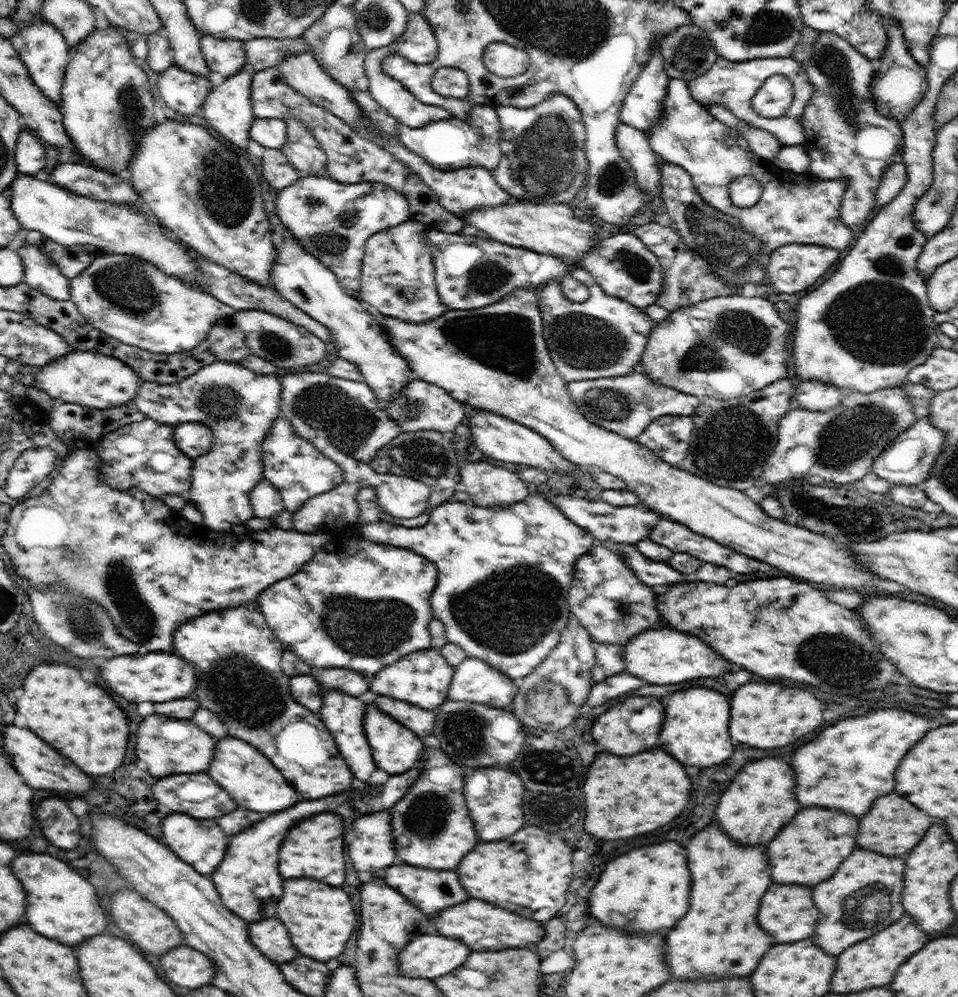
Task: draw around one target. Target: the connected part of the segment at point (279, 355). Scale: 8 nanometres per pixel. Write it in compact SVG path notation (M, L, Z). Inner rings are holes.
M237 309L232 317L245 334L251 354L270 361L277 368L296 368L318 364L326 356L326 345L323 340L303 326L296 326L293 322L280 318L278 315L263 310Z

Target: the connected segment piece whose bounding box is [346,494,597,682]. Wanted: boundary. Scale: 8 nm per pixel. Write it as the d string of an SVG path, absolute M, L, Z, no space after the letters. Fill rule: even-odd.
M528 495L526 500L509 504L508 506L486 507L478 506L472 500L457 501L454 499L444 501L442 504L435 506L430 511L430 518L424 526L416 526L415 528L407 528L406 526L397 526L388 522L372 522L366 524L359 529L350 529L347 537L360 537L370 542L380 542L382 544L390 544L392 546L402 547L406 550L412 550L416 554L421 554L424 558L430 560L437 568L437 585L430 597L431 609L433 610L434 620L440 620L444 623L445 633L449 643L458 645L468 657L480 658L487 662L495 669L501 670L506 677L510 677L513 681L518 682L522 678L528 676L553 650L559 643L562 629L572 617L570 607L567 603L571 582L573 579L573 565L581 557L582 554L588 552L596 539L588 533L584 528L574 524L557 506L554 506L544 495Z

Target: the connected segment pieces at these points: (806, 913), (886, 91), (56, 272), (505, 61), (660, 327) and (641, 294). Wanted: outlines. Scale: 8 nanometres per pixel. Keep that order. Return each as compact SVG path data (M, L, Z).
M772 884L764 898L762 906L758 912L758 924L774 936L776 944L788 944L788 942L798 942L814 934L816 922L818 922L818 908L812 902L812 890L806 886L782 886L782 884Z
M898 21L887 23L888 44L886 50L882 52L882 58L876 63L872 90L876 93L876 110L881 112L886 118L898 120L899 122L907 117L909 112L916 108L927 91L926 68L918 64L908 52L904 42L904 33Z
M32 243L20 245L17 251L24 265L23 281L30 288L39 290L57 301L71 298L69 279L61 273L56 263L47 254Z
M492 42L482 55L486 68L504 78L521 75L530 67L528 54L519 47Z
M746 293L744 296L742 294L717 296L673 310L666 319L654 322L641 364L645 373L660 385L700 399L713 397L729 400L763 390L766 386L770 386L772 381L786 377L788 370L786 345L792 334L794 325L780 318L772 302L758 296L746 298Z
M634 233L602 237L597 248L593 248L579 264L595 278L606 294L621 298L639 309L657 304L663 287L663 268L659 258Z

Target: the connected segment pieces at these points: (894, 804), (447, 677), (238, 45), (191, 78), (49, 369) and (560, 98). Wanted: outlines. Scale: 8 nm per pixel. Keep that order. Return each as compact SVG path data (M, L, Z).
M892 792L874 800L874 806L870 808L870 812L866 812L864 818L860 820L858 846L886 854L886 856L904 858L922 840L922 836L930 826L932 826L932 820L926 812L918 810L914 804L906 802L906 798Z
M439 649L417 650L389 664L370 678L369 695L398 698L399 701L435 711L446 700L450 682L454 677L454 669L455 667L440 654Z
M204 33L200 37L200 48L208 68L224 77L238 74L248 63L244 42L238 39L218 39Z
M175 64L155 77L164 102L182 116L196 114L213 88L208 76L188 72Z
M73 348L70 354L65 354L42 367L42 371L36 373L36 382L40 383L37 385L41 386L41 390L44 390L52 399L78 403L84 407L112 409L114 407L132 405L132 400L138 395L138 387L141 384L140 375L125 362L108 354L100 354L92 350L76 350Z
M550 94L542 103L529 109L516 106L495 107L501 122L502 156L499 165L492 170L496 183L512 197L530 202L569 203L576 198L579 189L586 185L589 162L586 158L587 134L580 109L565 94Z

